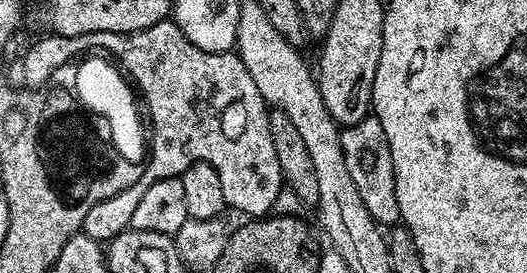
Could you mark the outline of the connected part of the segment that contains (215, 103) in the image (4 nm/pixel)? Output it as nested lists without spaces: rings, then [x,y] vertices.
[[[164,21],[140,31],[131,31],[128,35],[98,31],[84,35],[47,33],[44,36],[44,39],[37,40],[23,55],[22,82],[28,88],[48,86],[54,80],[51,78],[55,71],[61,70],[70,59],[78,60],[84,53],[94,52],[94,47],[100,47],[100,52],[117,60],[118,66],[126,72],[130,82],[137,88],[142,102],[147,102],[151,127],[155,130],[149,135],[149,158],[142,164],[141,177],[133,181],[129,189],[93,205],[93,209],[85,213],[82,234],[93,237],[101,245],[106,244],[131,227],[133,212],[136,211],[141,197],[145,197],[149,185],[157,185],[157,181],[166,179],[178,179],[185,173],[185,169],[189,169],[189,165],[194,163],[208,163],[213,165],[213,169],[217,169],[217,177],[221,177],[221,190],[225,192],[225,201],[230,210],[240,211],[243,217],[263,217],[274,208],[277,197],[285,190],[285,184],[281,165],[277,165],[273,137],[269,133],[269,104],[261,97],[253,77],[249,77],[249,69],[245,69],[238,54],[219,54],[197,48],[174,21]]]

